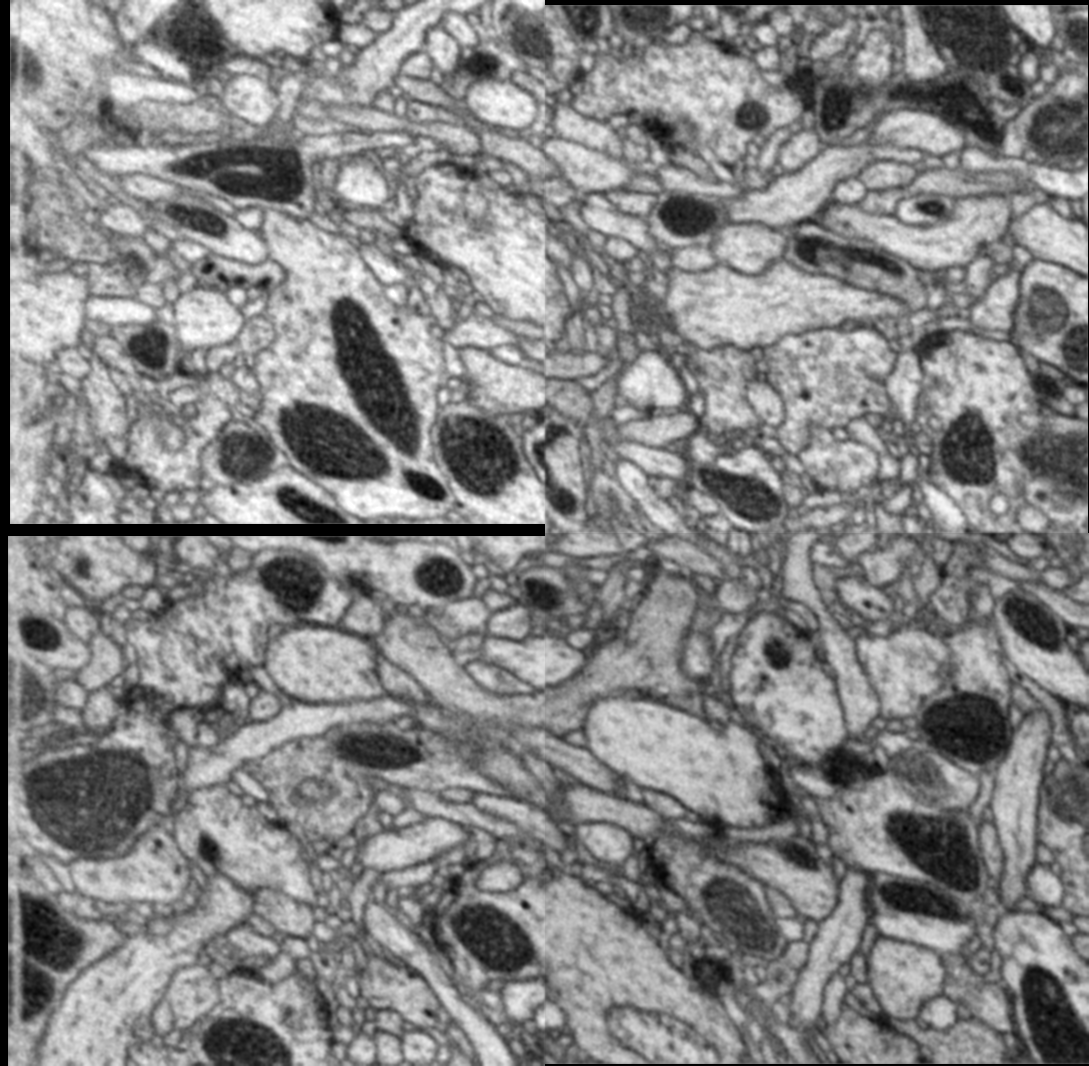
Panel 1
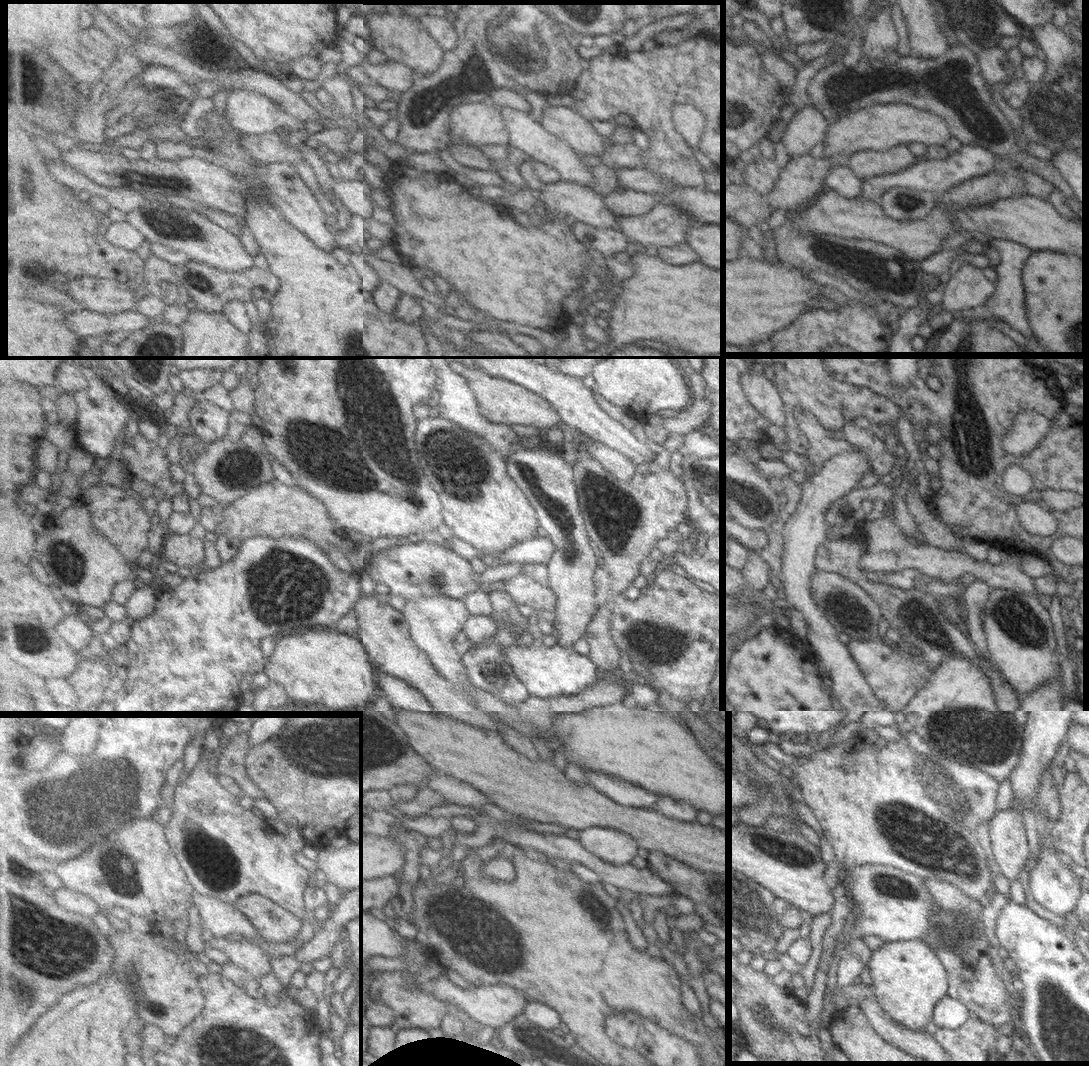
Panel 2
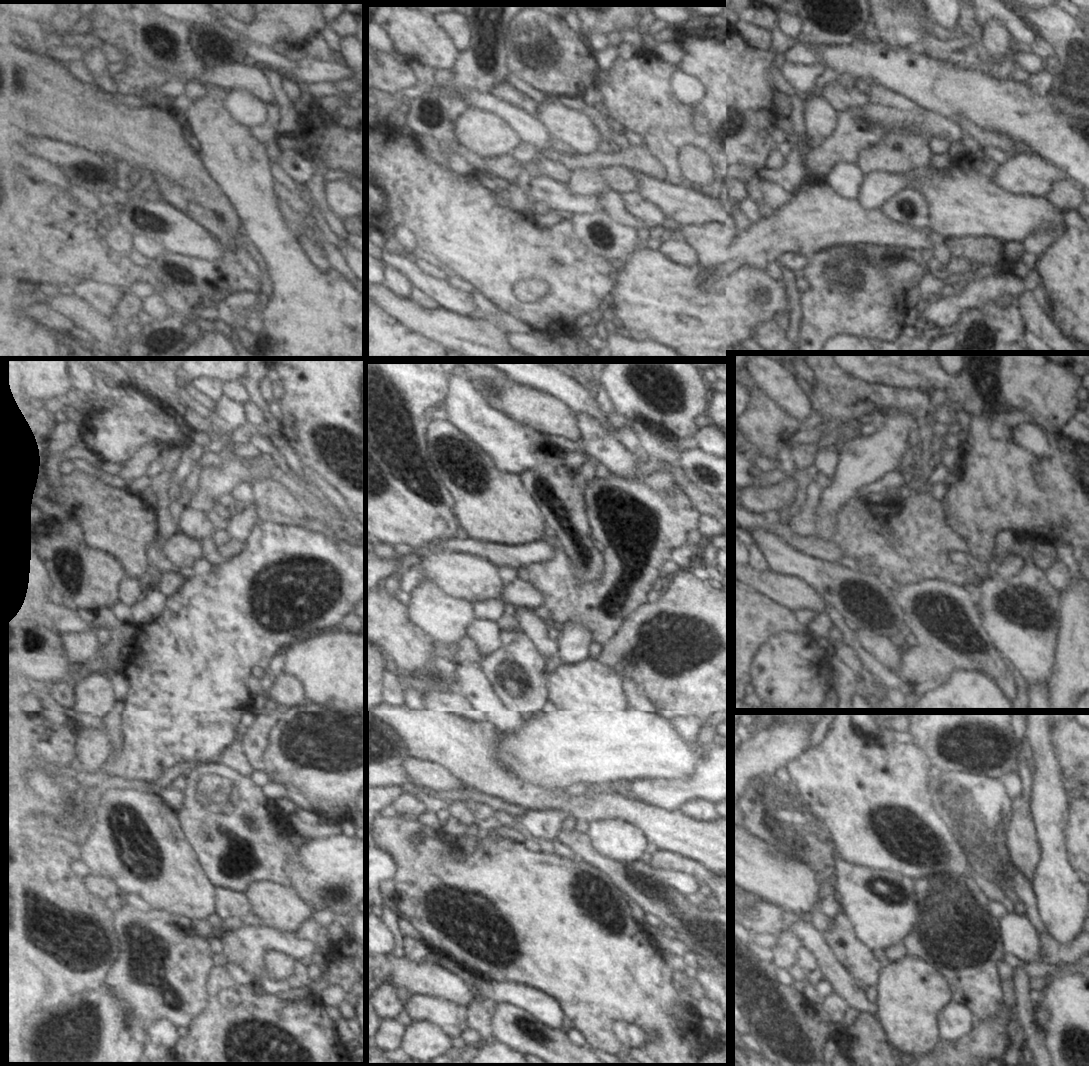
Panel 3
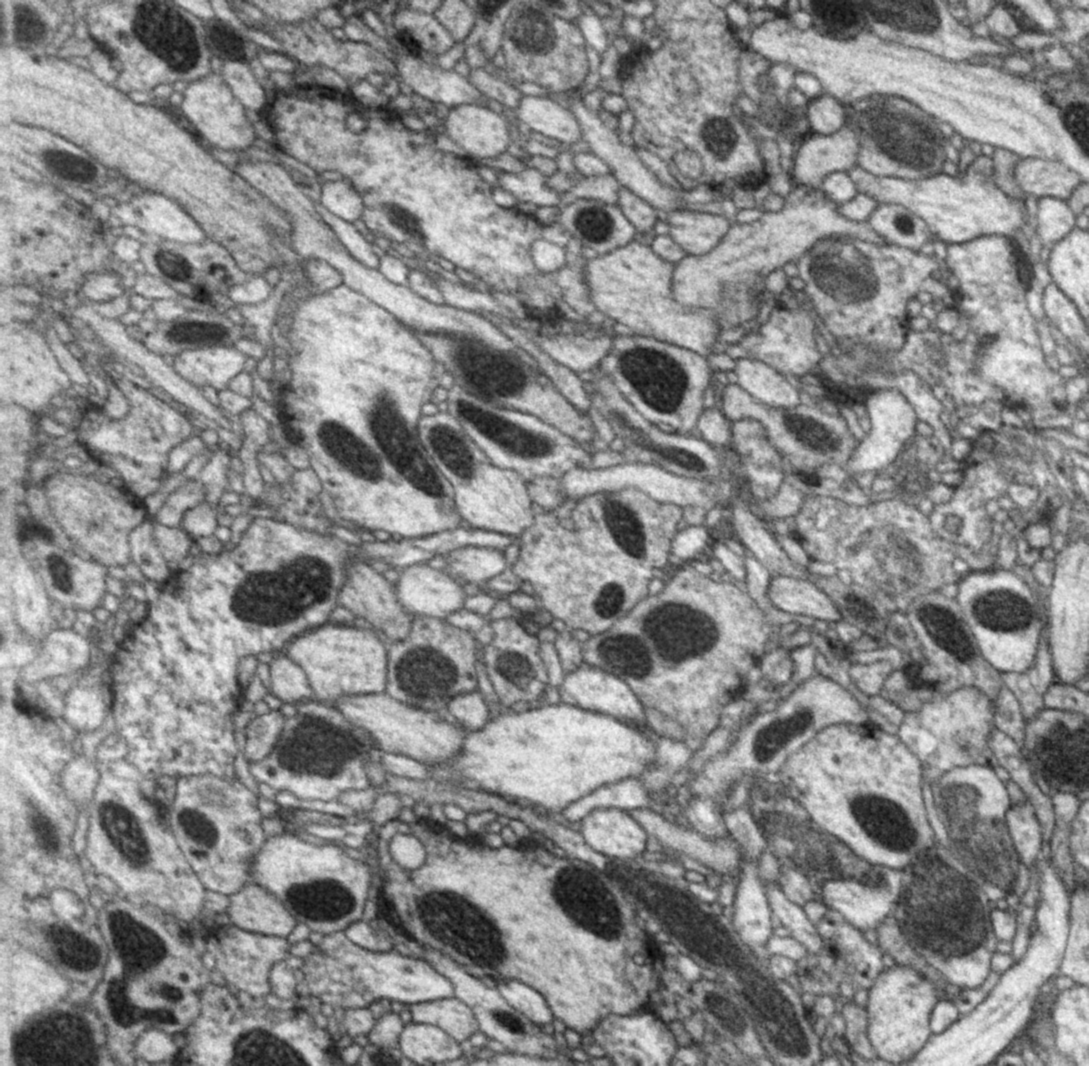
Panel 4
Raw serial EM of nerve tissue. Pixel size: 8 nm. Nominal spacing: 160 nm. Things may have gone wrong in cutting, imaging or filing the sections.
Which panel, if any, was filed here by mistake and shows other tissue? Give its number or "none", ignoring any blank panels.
none

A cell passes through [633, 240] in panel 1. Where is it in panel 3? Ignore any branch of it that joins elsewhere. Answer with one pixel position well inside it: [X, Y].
[556, 194]

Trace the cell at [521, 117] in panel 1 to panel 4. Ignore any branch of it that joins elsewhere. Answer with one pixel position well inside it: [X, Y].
[480, 132]

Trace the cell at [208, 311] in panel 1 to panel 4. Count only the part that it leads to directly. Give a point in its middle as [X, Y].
[217, 366]

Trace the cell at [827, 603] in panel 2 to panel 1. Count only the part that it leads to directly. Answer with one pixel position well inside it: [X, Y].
[860, 595]

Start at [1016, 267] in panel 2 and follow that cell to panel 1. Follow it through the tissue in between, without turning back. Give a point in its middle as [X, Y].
[996, 313]

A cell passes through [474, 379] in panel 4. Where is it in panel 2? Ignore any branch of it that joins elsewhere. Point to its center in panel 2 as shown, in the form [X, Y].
[506, 402]

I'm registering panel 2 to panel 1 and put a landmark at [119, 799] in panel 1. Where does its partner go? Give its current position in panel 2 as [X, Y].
[107, 804]

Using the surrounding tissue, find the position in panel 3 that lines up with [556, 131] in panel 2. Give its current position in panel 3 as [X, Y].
[568, 132]

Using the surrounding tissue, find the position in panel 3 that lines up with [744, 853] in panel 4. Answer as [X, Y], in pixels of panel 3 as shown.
[753, 857]

